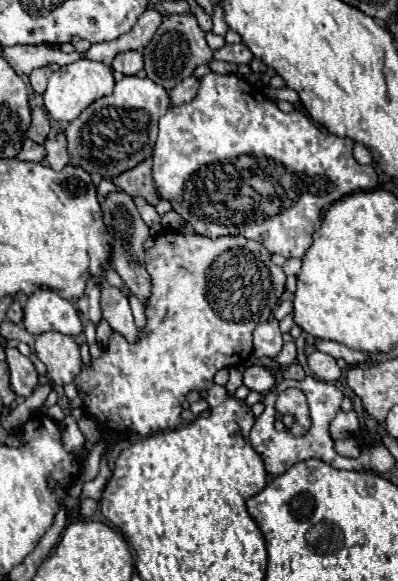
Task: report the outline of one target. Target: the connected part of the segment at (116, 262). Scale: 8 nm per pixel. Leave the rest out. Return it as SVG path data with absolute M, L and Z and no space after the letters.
M113 192L107 198L103 198L103 218L107 222L107 228L113 232L113 268L123 278L131 294L135 294L143 304L147 304L151 296L151 276L145 270L145 252L143 242L149 238L149 226L141 220L139 210L133 202L133 198L125 192Z

